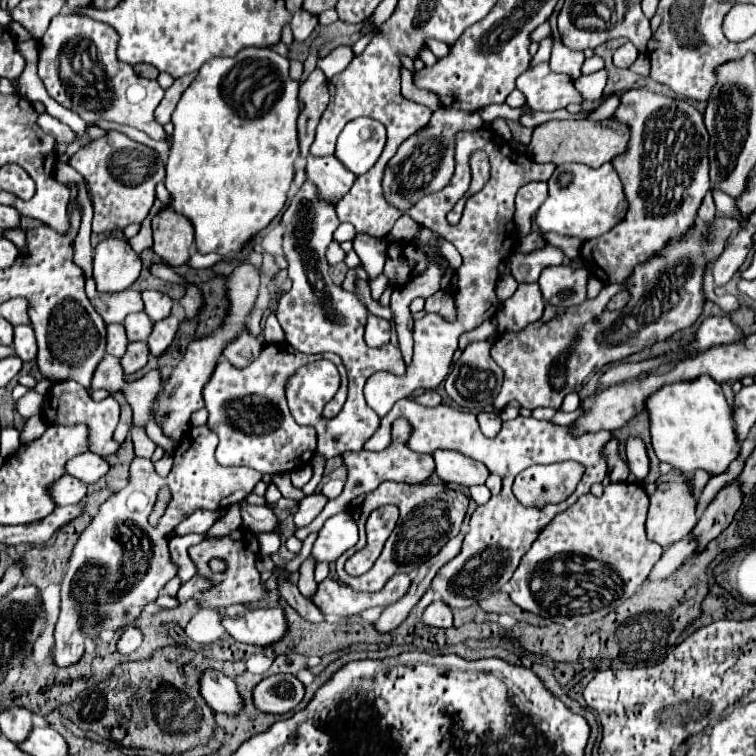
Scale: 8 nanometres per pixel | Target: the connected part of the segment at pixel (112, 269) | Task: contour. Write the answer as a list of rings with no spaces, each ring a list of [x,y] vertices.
[[[104,239],[94,251],[94,281],[100,293],[130,289],[140,275],[140,257],[124,239]]]

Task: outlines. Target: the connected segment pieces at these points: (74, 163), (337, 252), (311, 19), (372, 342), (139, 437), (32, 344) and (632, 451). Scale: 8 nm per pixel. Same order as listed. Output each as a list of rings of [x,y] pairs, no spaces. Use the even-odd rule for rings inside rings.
[[[106,131],[104,137],[94,139],[88,143],[88,147],[80,147],[70,157],[68,165],[84,177],[92,193],[92,233],[96,235],[124,229],[130,223],[142,223],[156,199],[156,183],[164,179],[164,161],[158,157],[158,153],[142,143],[132,141],[120,131]]]
[[[332,243],[332,245],[328,247],[328,251],[326,251],[326,257],[328,257],[328,263],[338,265],[338,263],[342,263],[342,261],[344,261],[346,253],[340,249],[340,245],[338,245],[338,243]]]
[[[296,11],[292,17],[294,41],[306,41],[310,33],[316,29],[316,25],[318,25],[318,19],[314,15],[310,15],[308,11]]]
[[[370,315],[368,323],[366,323],[364,341],[368,343],[368,347],[382,347],[382,345],[390,343],[390,321]]]
[[[132,429],[132,443],[134,443],[134,455],[136,457],[152,457],[156,443],[142,431],[142,429]]]
[[[30,325],[14,327],[14,349],[22,361],[36,359],[36,339],[34,339],[34,329]]]
[[[630,437],[626,443],[626,457],[628,457],[628,465],[630,465],[632,475],[636,475],[638,481],[644,481],[650,471],[650,461],[648,461],[644,443],[636,437]]]

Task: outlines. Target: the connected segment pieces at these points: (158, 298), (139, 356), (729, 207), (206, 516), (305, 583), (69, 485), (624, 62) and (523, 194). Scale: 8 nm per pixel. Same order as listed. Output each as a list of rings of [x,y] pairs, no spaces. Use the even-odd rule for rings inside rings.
[[[144,291],[142,299],[144,299],[144,311],[152,321],[166,319],[172,311],[172,299],[160,291]]]
[[[144,341],[130,343],[126,355],[120,359],[124,373],[128,373],[128,375],[136,373],[138,369],[142,369],[142,367],[148,363],[148,357],[150,357],[150,353],[148,353],[148,343],[144,343]]]
[[[715,189],[712,195],[717,211],[720,211],[728,217],[738,220],[741,224],[741,227],[747,222],[742,218],[737,208],[736,202],[733,201],[730,196],[720,191],[720,189]]]
[[[196,509],[194,513],[190,513],[190,515],[174,529],[174,535],[182,537],[182,535],[190,535],[190,533],[204,533],[204,531],[208,531],[214,523],[216,523],[216,513],[214,513],[214,511]]]
[[[306,559],[300,565],[300,579],[298,579],[298,589],[304,597],[312,599],[312,595],[316,593],[318,583],[314,581],[314,559]]]
[[[64,475],[52,487],[52,497],[56,499],[58,505],[76,505],[86,497],[86,491],[88,491],[88,485],[80,483],[80,479],[72,475]]]
[[[628,41],[628,43],[624,43],[622,47],[616,49],[616,53],[614,53],[614,65],[628,69],[628,67],[636,61],[636,57],[638,57],[638,51],[636,51],[636,47]]]
[[[532,181],[524,187],[520,187],[520,191],[516,195],[516,213],[514,213],[514,223],[516,223],[518,235],[530,233],[532,215],[546,201],[546,197],[548,197],[548,187],[544,181]]]

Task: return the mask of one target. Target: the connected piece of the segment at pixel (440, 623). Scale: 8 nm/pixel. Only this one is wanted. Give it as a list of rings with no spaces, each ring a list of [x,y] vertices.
[[[432,601],[422,615],[422,623],[428,627],[436,627],[436,629],[450,629],[452,627],[452,609],[444,605],[442,601]]]

